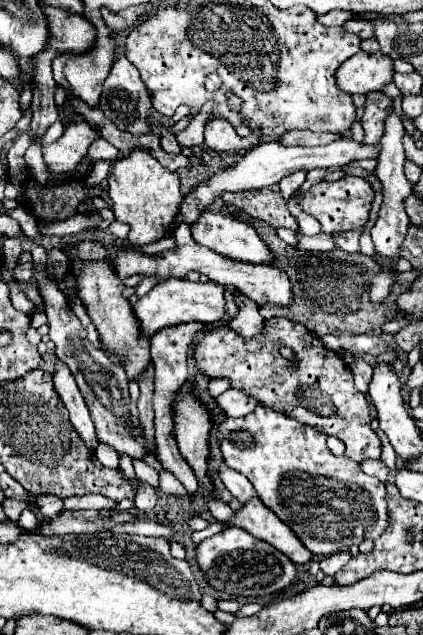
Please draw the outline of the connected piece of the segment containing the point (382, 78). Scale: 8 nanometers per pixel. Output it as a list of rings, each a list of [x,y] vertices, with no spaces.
[[[357,52],[337,68],[337,88],[347,94],[367,94],[393,82],[393,60],[381,52]]]

